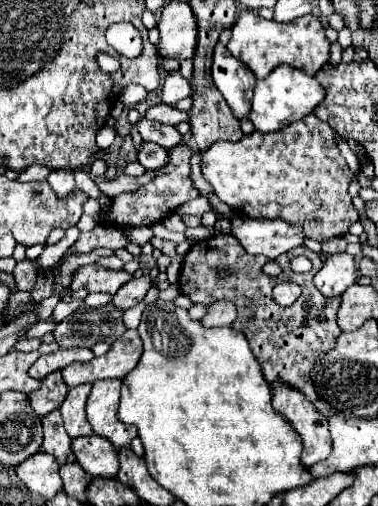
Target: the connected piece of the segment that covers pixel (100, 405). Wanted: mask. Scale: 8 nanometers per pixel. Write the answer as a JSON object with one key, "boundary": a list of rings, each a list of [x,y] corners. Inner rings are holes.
{"boundary":[[[99,381],[93,383],[91,395],[87,399],[87,421],[93,427],[95,435],[105,437],[115,449],[129,447],[129,443],[137,437],[135,427],[127,427],[117,419],[119,407],[119,389],[121,381]]]}

